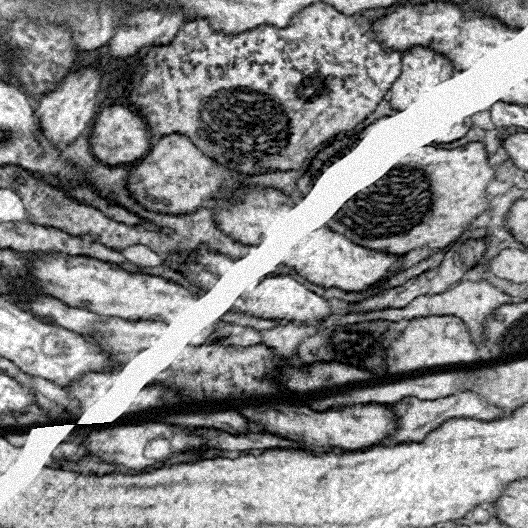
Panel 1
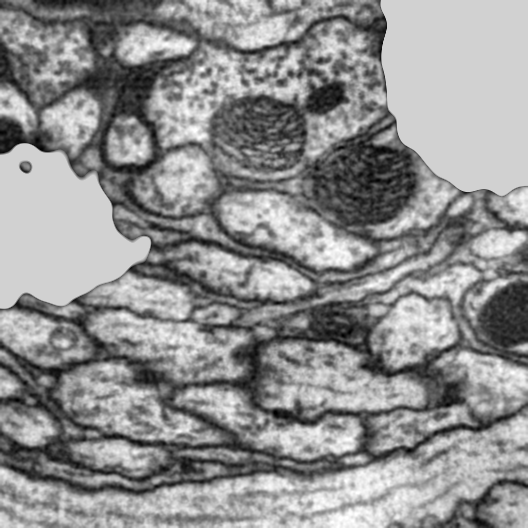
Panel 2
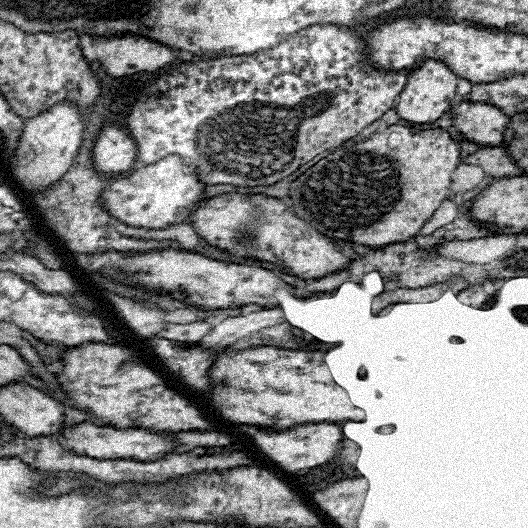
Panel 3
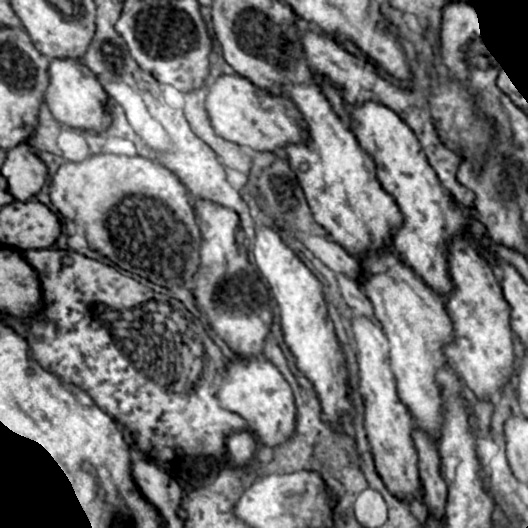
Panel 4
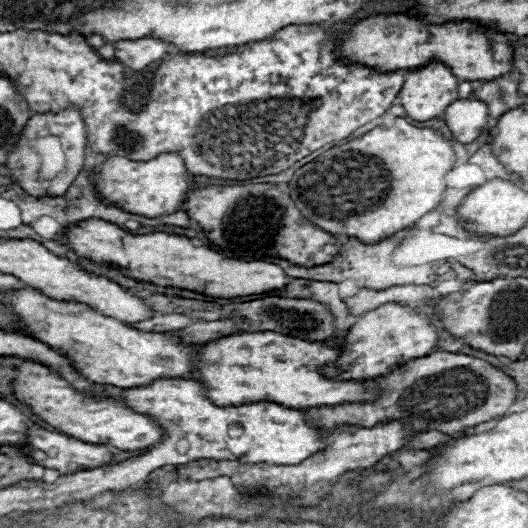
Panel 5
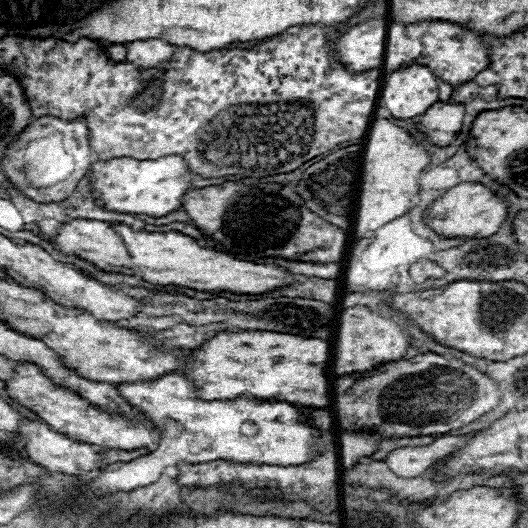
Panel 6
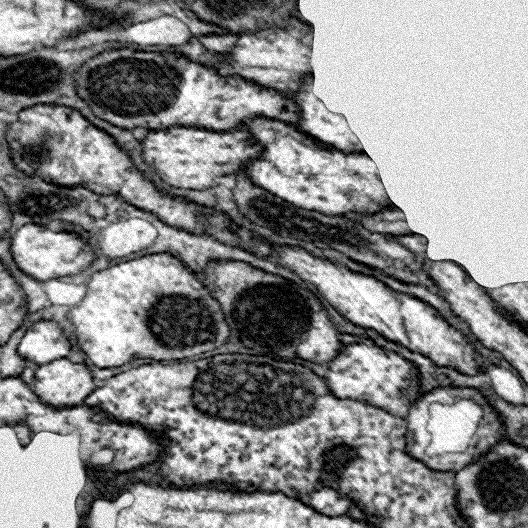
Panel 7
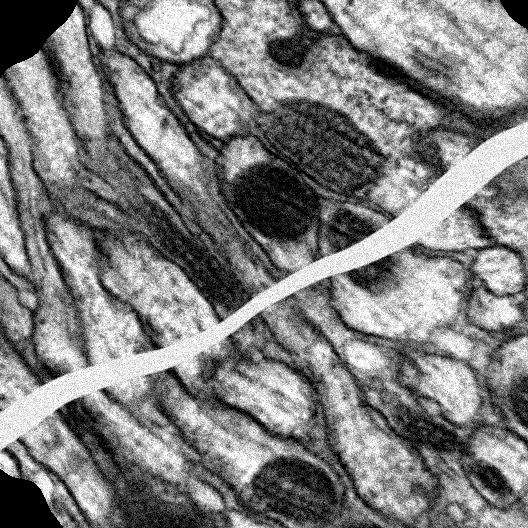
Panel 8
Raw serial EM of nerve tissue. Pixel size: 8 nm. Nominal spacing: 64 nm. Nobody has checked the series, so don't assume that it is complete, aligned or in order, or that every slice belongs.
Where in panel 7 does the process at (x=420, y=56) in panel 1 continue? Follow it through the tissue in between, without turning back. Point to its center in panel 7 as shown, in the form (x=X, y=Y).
(x=63, y=382)

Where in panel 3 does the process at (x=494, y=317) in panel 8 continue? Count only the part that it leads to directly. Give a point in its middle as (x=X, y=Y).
(x=485, y=125)

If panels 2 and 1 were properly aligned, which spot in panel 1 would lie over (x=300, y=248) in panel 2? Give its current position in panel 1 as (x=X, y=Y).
(x=307, y=264)

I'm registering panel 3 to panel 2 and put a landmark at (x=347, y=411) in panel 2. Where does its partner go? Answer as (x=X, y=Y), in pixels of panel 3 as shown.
(x=333, y=422)

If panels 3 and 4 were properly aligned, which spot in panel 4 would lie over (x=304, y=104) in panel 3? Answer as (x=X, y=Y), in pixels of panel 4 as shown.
(x=102, y=320)

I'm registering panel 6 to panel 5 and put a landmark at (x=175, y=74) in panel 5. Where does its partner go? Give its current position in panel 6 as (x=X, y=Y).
(x=188, y=74)

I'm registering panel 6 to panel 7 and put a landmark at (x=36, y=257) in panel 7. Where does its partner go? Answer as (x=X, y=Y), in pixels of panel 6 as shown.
(x=467, y=207)

